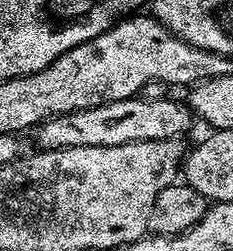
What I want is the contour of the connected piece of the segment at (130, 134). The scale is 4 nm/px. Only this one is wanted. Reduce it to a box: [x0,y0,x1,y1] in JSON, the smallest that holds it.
[34,97,193,151]

